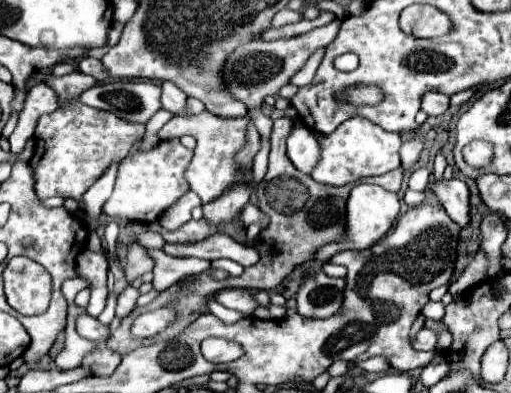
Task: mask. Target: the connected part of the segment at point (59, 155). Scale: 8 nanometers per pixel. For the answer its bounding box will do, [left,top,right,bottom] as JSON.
[29,72,145,206]

